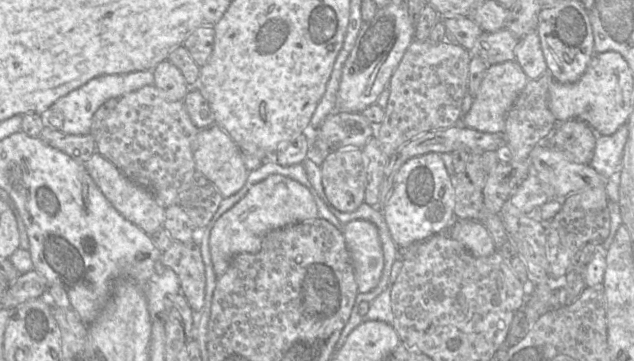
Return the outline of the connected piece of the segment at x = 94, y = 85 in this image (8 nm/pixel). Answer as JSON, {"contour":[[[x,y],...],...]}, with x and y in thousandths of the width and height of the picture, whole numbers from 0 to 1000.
{"contour":[[[224,194],[216,199],[150,213],[128,241],[93,271],[76,305],[63,316],[68,349],[80,349],[77,338],[79,316],[84,307],[93,307],[101,321],[101,341],[95,363],[110,374],[140,371],[148,313],[162,285],[175,271],[191,271],[202,258],[241,235],[241,230],[241,194]]]}

